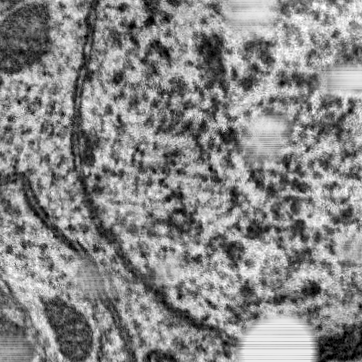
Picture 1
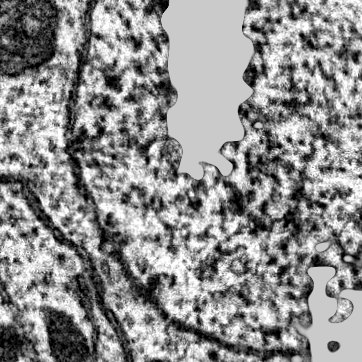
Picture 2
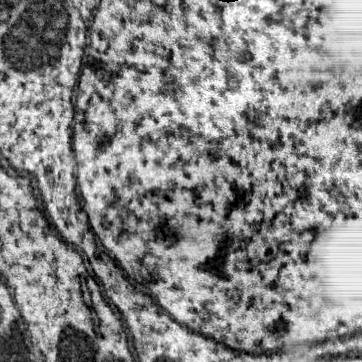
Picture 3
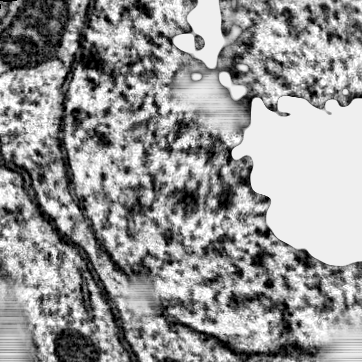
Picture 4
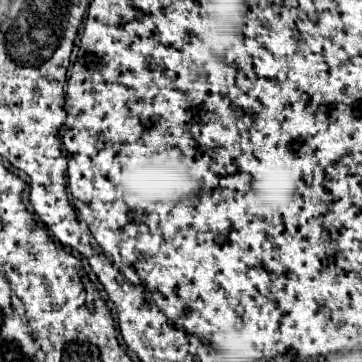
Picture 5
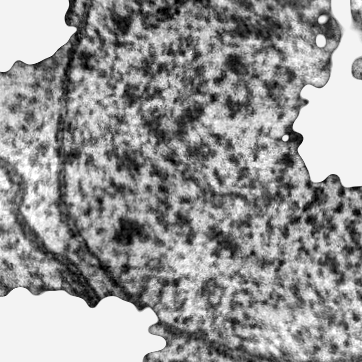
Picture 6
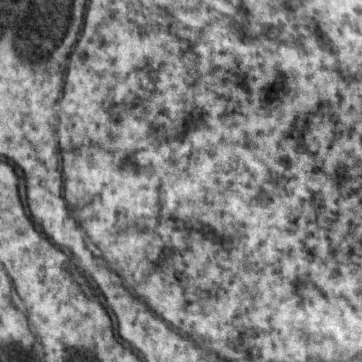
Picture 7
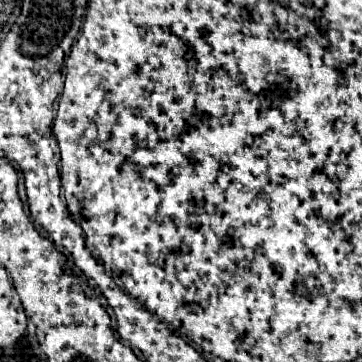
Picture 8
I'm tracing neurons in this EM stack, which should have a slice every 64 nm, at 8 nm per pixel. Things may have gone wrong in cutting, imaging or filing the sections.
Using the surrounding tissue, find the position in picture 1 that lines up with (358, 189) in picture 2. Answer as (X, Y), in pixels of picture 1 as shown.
(358, 187)

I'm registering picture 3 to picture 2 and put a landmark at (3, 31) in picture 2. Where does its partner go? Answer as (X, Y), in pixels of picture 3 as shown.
(9, 30)

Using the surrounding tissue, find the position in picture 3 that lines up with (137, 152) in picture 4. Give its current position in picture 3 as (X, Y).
(134, 147)

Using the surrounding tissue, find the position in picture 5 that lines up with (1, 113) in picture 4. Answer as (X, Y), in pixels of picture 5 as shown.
(7, 118)

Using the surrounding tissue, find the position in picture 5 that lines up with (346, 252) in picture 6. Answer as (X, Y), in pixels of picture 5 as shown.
(347, 251)

